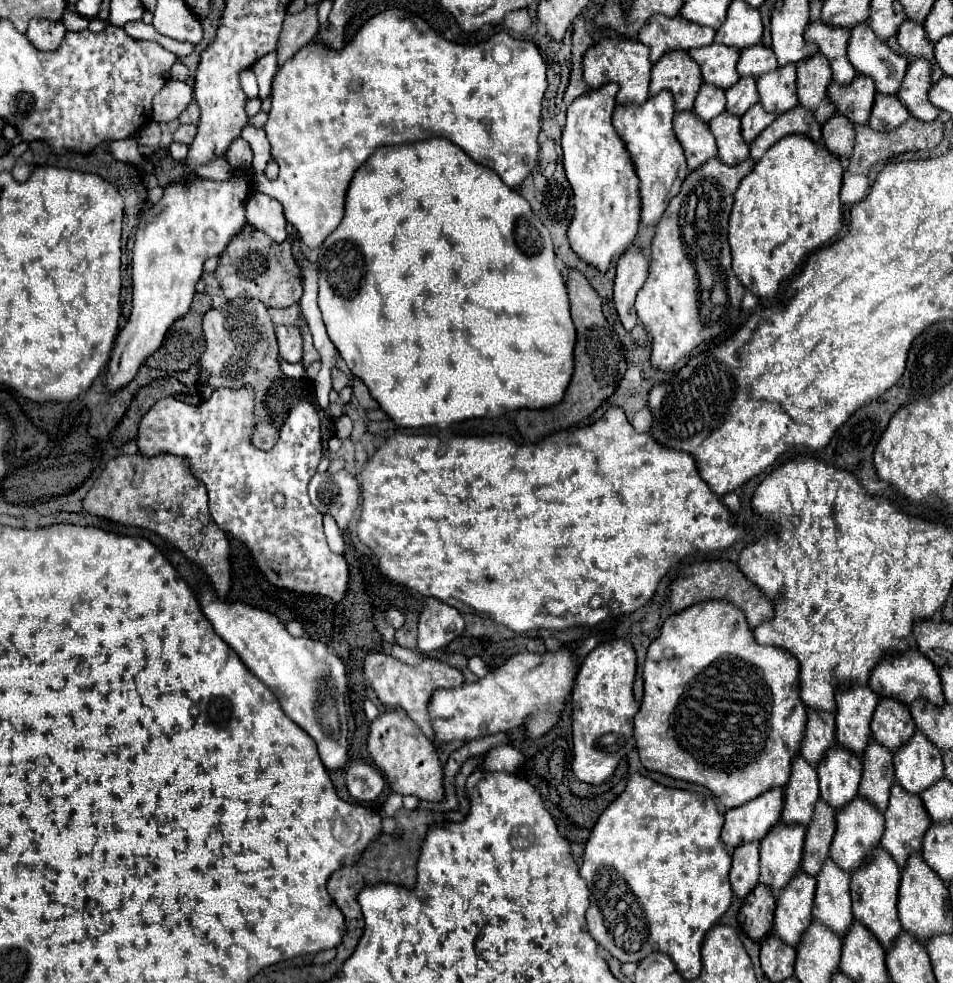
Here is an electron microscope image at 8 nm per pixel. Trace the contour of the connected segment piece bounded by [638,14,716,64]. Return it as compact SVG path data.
M662 14L652 16L640 30L638 38L650 48L650 62L656 64L670 50L694 50L714 42L714 30L686 22L682 16L666 18Z

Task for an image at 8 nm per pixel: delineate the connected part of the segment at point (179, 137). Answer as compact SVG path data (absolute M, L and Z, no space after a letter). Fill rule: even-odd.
M182 124L176 134L174 134L174 140L176 142L182 142L182 144L192 144L196 136L196 124Z

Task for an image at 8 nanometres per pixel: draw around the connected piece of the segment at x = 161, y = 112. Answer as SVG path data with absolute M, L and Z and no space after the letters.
M168 80L164 88L154 96L154 112L152 118L156 122L174 120L184 106L192 100L192 88L180 80Z

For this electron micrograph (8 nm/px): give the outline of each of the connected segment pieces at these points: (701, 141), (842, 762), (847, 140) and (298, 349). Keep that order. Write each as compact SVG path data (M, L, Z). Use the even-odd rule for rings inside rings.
M694 112L674 114L674 134L684 148L688 170L694 172L708 160L716 158L716 142L708 124L698 122Z
M836 746L816 770L820 778L820 798L830 808L840 810L858 796L862 762L854 758L854 754L846 754L846 750Z
M836 114L830 122L826 122L826 126L822 126L822 142L830 154L840 160L848 160L854 148L854 126Z
M278 326L276 328L280 358L286 362L302 362L302 336L296 326Z

